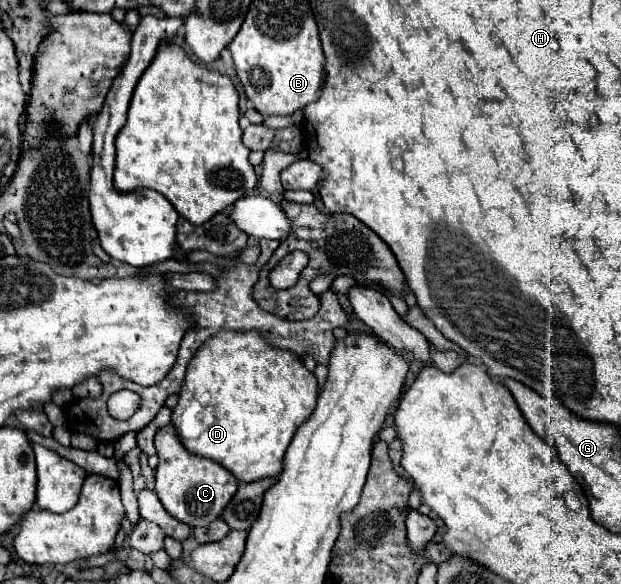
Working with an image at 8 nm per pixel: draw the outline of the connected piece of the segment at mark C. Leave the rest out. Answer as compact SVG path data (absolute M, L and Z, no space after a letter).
M173 422L159 428L155 434L155 448L159 456L159 466L157 466L157 484L155 492L165 506L165 510L175 516L181 522L187 522L191 528L197 526L209 526L215 518L221 516L223 508L229 504L233 498L239 480L223 468L219 462L213 462L203 456L191 454L183 444L179 442L179 436L173 428Z

